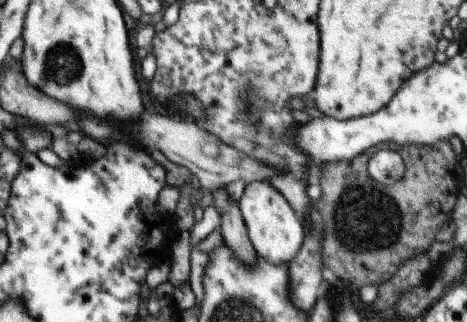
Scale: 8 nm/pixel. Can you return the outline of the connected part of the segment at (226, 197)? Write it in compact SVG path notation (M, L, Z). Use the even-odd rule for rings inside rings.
M226 186L213 192L213 206L220 213L219 231L223 244L229 246L235 255L247 265L255 263L257 252L249 239L247 226L239 205L237 205L225 189Z

